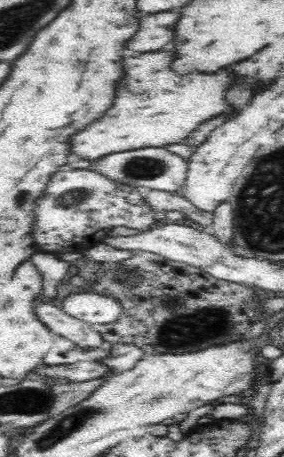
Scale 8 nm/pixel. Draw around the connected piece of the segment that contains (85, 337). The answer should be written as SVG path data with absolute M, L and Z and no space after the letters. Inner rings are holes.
M37 301L32 306L36 318L45 324L53 335L65 337L84 349L89 347L106 347L101 336L93 331L91 324L71 317L57 308L53 303Z

